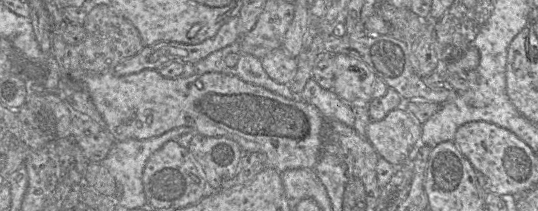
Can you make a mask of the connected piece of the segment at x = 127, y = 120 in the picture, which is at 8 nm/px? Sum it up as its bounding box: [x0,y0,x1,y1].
[82,69,326,173]

